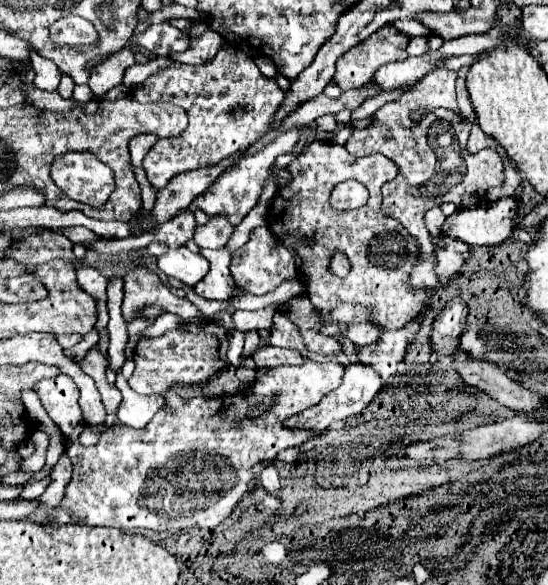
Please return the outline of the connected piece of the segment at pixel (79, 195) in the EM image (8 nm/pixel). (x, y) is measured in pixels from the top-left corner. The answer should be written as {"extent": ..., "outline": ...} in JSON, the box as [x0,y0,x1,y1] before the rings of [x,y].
{"extent":[52,153,114,207],"outline":[[[64,153],[52,163],[52,181],[80,203],[100,207],[114,187],[110,167],[104,167],[92,153]]]}

